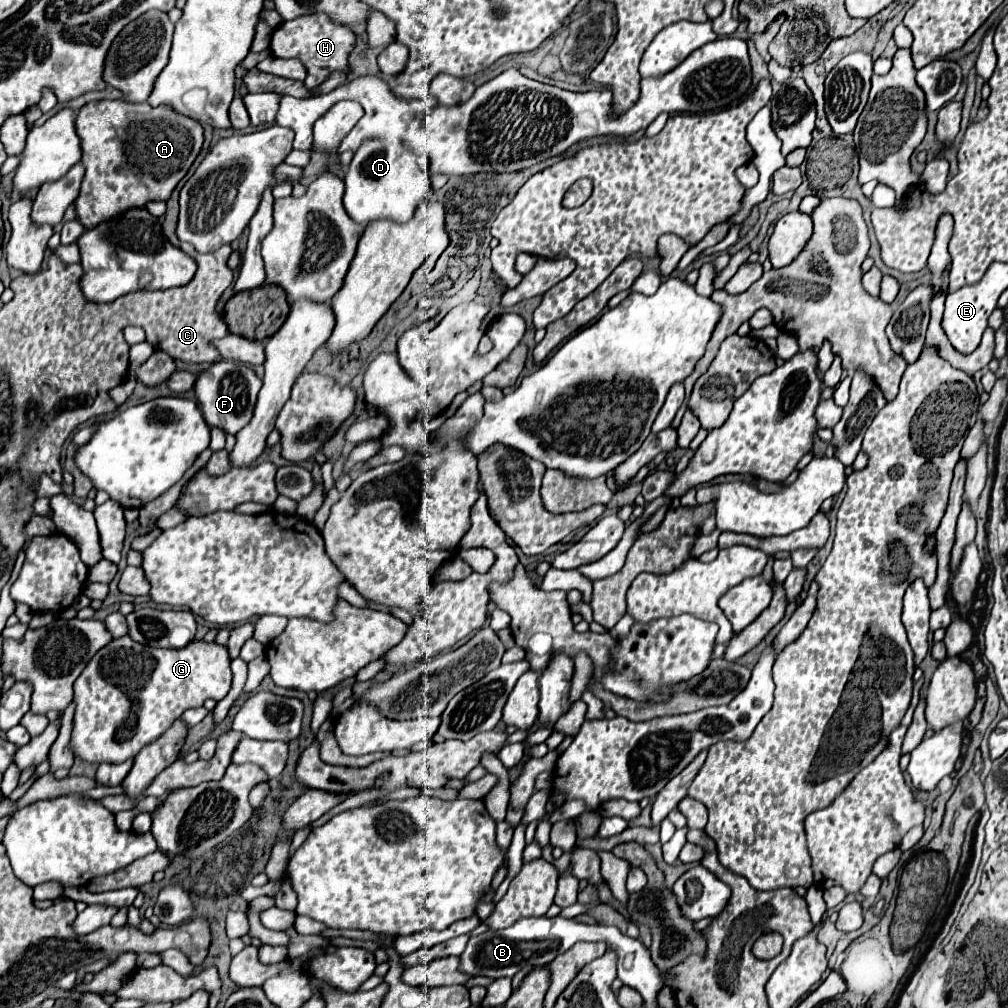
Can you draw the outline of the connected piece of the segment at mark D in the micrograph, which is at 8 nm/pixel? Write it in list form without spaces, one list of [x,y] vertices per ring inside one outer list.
[[[366,141],[354,153],[344,181],[344,207],[348,215],[360,225],[368,225],[376,219],[406,223],[412,219],[416,207],[424,201],[430,189],[428,173],[418,167],[416,155],[412,151],[406,151],[400,143],[392,141]]]

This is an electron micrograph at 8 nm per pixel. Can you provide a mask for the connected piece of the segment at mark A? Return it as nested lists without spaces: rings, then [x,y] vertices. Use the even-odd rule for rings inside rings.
[[[100,99],[86,103],[76,117],[76,133],[80,137],[82,165],[86,169],[80,197],[76,199],[78,219],[86,229],[110,219],[130,207],[144,207],[150,199],[166,201],[178,181],[188,173],[196,155],[202,149],[202,127],[194,119],[174,113],[166,105],[152,107],[148,103],[128,103],[122,99]]]

